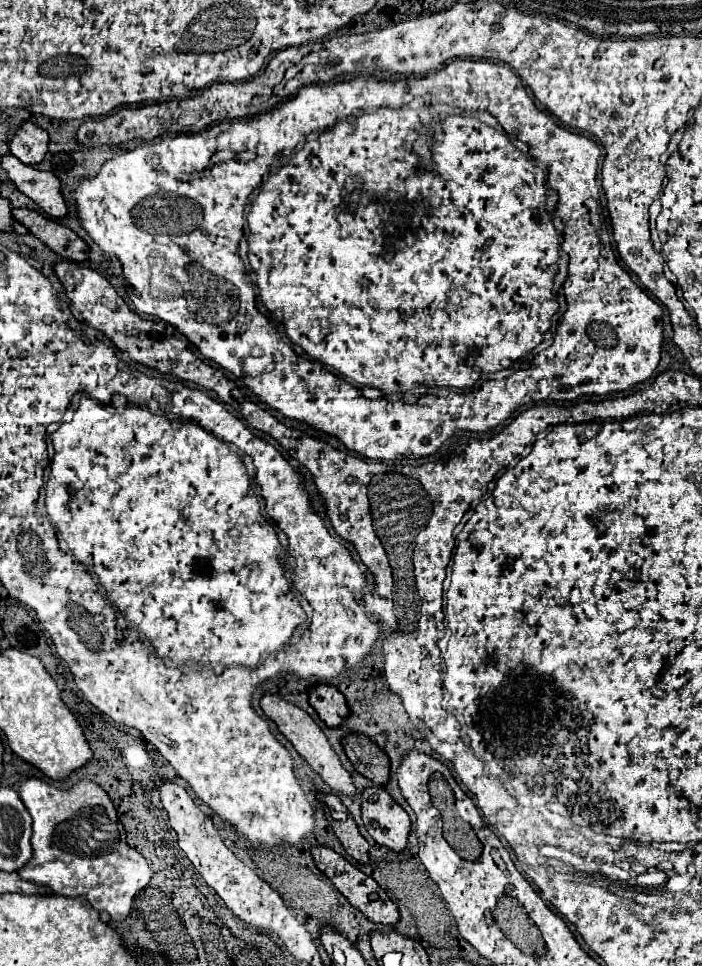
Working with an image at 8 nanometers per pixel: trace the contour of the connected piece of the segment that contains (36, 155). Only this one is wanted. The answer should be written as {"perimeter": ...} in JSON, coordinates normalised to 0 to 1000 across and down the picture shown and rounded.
{"perimeter":[[[37,125],[34,129],[28,129],[11,152],[14,158],[26,163],[31,169],[37,171],[57,169],[68,156],[68,138],[51,131],[48,127]]]}

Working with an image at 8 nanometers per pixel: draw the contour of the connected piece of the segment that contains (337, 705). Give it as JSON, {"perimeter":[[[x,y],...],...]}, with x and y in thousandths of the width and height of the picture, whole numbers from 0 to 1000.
{"perimeter":[[[447,709],[439,713],[439,728],[450,734],[456,744],[476,755],[484,753],[499,740],[490,719],[473,709]]]}

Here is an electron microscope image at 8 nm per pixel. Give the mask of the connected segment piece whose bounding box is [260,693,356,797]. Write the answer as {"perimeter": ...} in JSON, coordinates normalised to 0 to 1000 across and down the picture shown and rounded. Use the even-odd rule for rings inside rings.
{"perimeter":[[[385,717],[373,719],[370,732],[373,732],[376,740],[379,740],[385,746],[393,748],[396,757],[399,757],[399,759],[419,771],[419,775],[439,788],[439,792],[464,808],[467,815],[473,815],[476,819],[490,821],[490,823],[496,823],[496,825],[504,823],[507,815],[504,815],[504,811],[501,811],[501,804],[493,800],[493,796],[490,796],[487,790],[481,788],[481,782],[479,782],[479,780],[473,777],[473,773],[467,771],[467,767],[464,767],[459,755],[447,748],[447,744],[444,744],[436,736],[430,736],[427,732],[422,732],[422,730],[405,726],[405,724],[399,724],[399,722],[393,722],[393,719],[385,719]]]}

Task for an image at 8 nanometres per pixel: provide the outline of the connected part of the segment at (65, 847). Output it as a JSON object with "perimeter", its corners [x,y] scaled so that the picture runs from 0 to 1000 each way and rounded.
{"perimeter":[[[43,804],[28,815],[28,827],[48,848],[46,879],[48,887],[26,906],[95,929],[115,925],[137,943],[154,943],[160,953],[177,953],[188,933],[217,908],[208,889],[179,873],[179,860],[168,850],[165,837],[137,811],[111,808],[100,819],[85,819],[60,806]]]}

